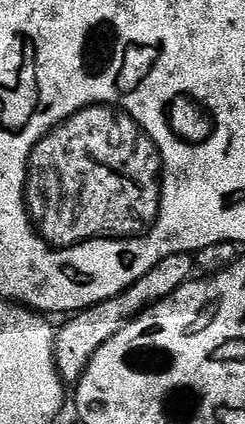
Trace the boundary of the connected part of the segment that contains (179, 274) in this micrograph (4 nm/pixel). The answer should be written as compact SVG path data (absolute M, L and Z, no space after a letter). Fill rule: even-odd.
M190 253L170 256L158 263L152 271L148 271L144 279L140 279L125 293L116 295L104 303L96 303L92 307L82 309L69 319L63 320L66 322L63 323L62 329L60 325L54 338L54 358L58 364L58 374L62 376L63 382L70 387L77 386L78 381L85 375L94 352L117 329L121 329L126 322L138 316L142 310L149 309L156 302L174 294L184 283L193 280L196 269L194 261L196 261L195 256Z

